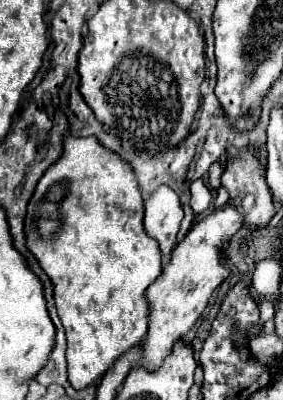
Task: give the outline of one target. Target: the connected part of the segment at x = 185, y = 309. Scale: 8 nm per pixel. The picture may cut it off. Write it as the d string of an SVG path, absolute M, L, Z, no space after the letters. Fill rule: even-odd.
M227 203L225 209L213 211L213 215L195 223L185 235L185 239L173 249L161 277L145 293L145 299L149 303L149 329L141 343L141 367L155 371L161 365L163 355L171 353L173 343L185 337L185 333L195 325L195 321L207 307L211 293L229 275L229 267L223 263L221 257L221 241L225 237L233 237L241 229L241 225L243 217Z

